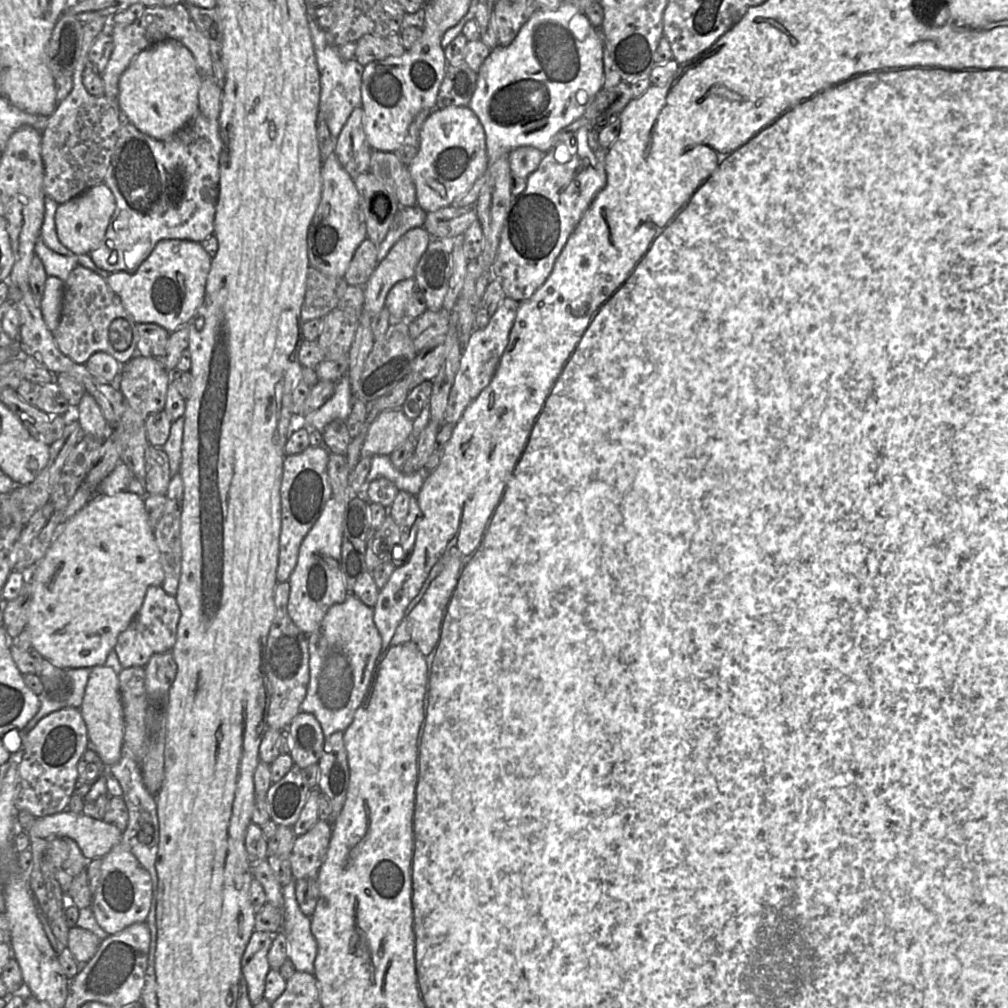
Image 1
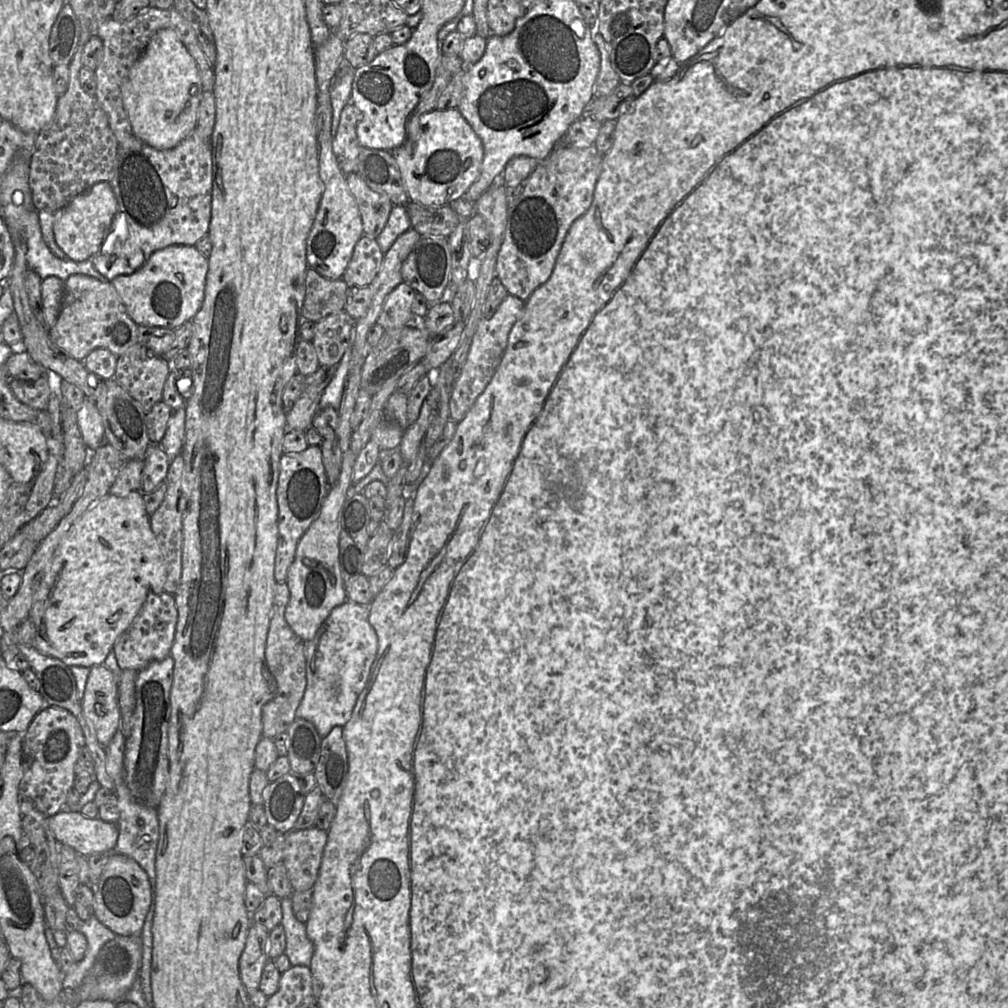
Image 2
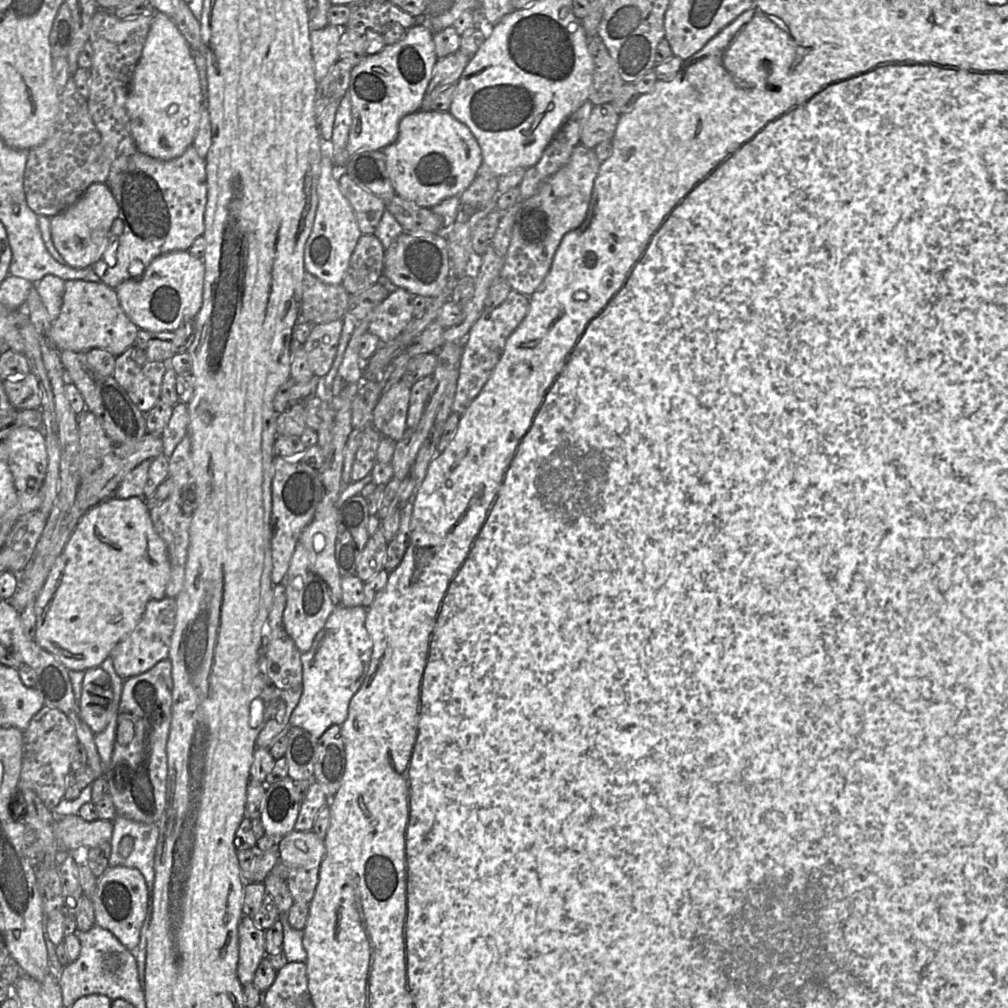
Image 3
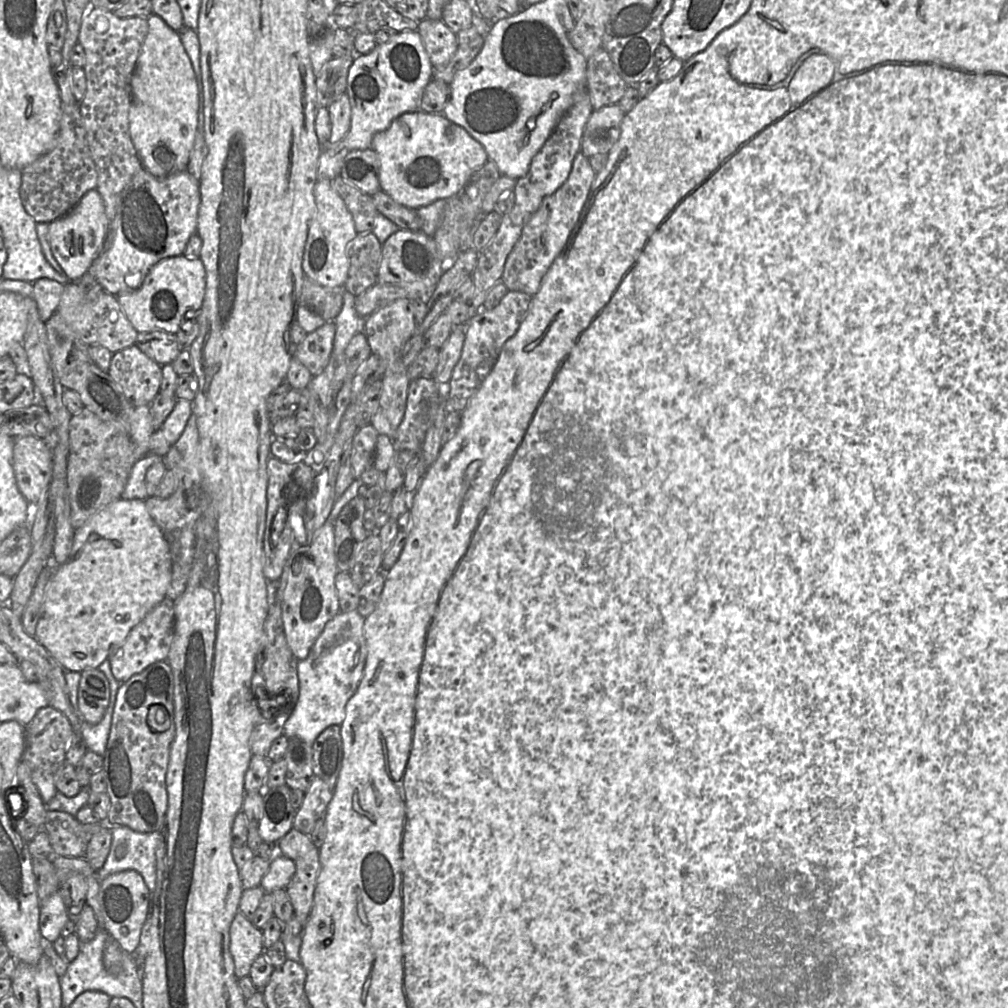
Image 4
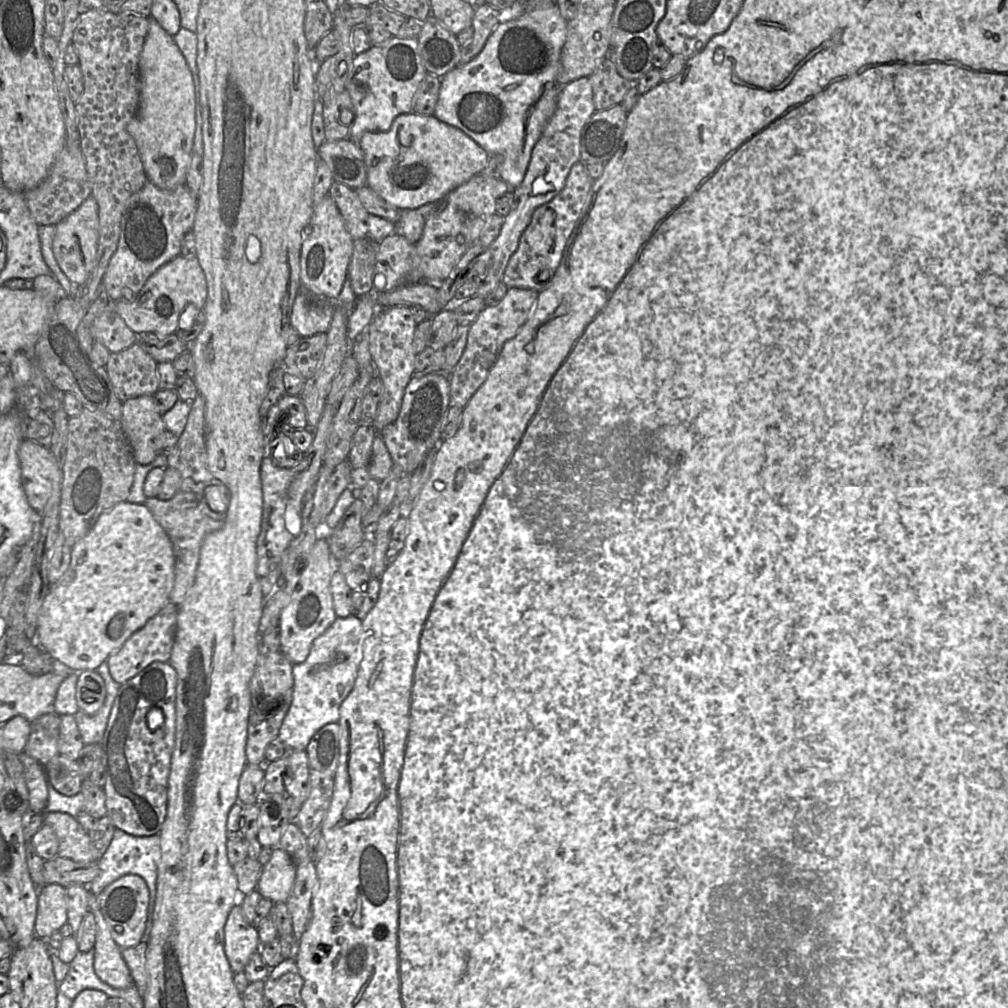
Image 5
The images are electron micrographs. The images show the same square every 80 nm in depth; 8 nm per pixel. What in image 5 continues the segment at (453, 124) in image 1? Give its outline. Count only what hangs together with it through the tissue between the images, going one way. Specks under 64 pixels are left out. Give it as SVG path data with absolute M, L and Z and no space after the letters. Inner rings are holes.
M398 115L386 132L366 132L358 142L364 153L367 186L399 210L433 204L479 175L490 154L460 129L434 115Z

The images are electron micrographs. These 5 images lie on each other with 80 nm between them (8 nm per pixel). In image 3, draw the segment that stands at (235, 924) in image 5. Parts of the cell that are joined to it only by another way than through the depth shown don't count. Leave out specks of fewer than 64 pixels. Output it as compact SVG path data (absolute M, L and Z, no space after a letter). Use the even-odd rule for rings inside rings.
M243 916L238 926L239 959L237 976L242 986L253 983L257 968L266 956L265 931L259 928L252 917Z

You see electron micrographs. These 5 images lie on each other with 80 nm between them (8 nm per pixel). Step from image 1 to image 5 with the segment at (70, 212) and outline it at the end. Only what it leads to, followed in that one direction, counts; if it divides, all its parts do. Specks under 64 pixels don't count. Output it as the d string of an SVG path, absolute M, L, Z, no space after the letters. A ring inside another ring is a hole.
M90 195L76 210L55 226L53 254L66 277L74 285L84 283L96 258L99 235L98 205Z

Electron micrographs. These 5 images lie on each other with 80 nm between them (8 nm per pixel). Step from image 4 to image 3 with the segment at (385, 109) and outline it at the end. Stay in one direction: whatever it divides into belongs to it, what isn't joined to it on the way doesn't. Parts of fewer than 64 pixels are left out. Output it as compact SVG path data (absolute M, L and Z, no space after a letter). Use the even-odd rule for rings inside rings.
M427 24L407 29L401 41L386 45L383 50L368 55L351 71L347 94L351 101L352 124L346 152L383 150L394 143L399 134L399 122L407 114L421 109L426 89L438 60L433 31Z

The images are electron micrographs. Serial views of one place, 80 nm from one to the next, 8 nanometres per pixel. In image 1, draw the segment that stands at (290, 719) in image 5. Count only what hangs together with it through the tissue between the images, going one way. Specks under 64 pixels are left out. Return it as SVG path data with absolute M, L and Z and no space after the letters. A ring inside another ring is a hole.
M351 593L342 603L331 606L317 629L308 635L309 683L300 710L316 717L325 739L337 731L345 732L353 722L369 689L381 646L382 638L373 620L373 609Z

